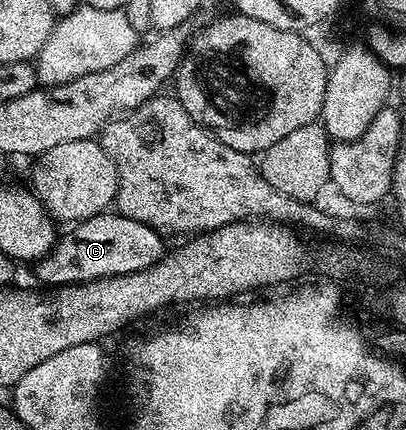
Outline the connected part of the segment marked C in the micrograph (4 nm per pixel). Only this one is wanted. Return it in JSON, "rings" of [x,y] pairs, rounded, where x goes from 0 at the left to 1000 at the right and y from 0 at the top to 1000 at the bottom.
{"rings":[[[251,495],[202,509],[148,549],[103,602],[89,605],[91,649],[123,670],[163,658],[212,658],[227,649],[333,635],[382,616],[411,581],[394,537],[296,495]]]}

